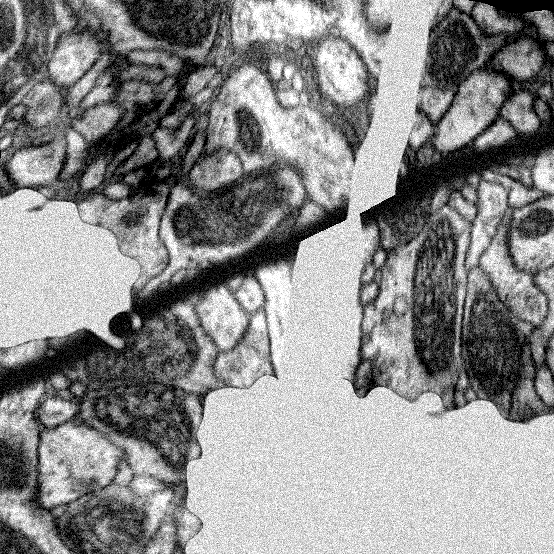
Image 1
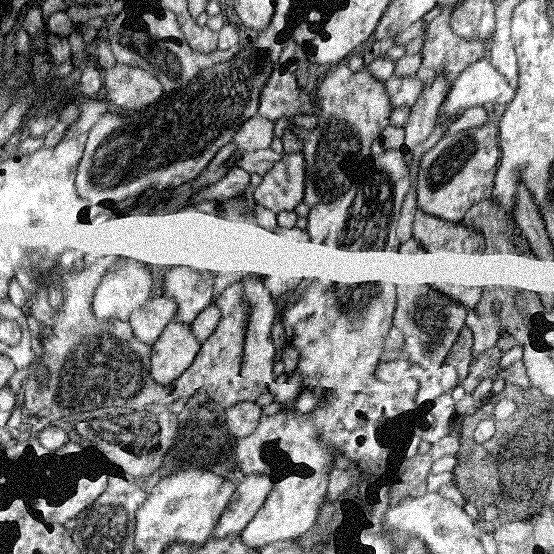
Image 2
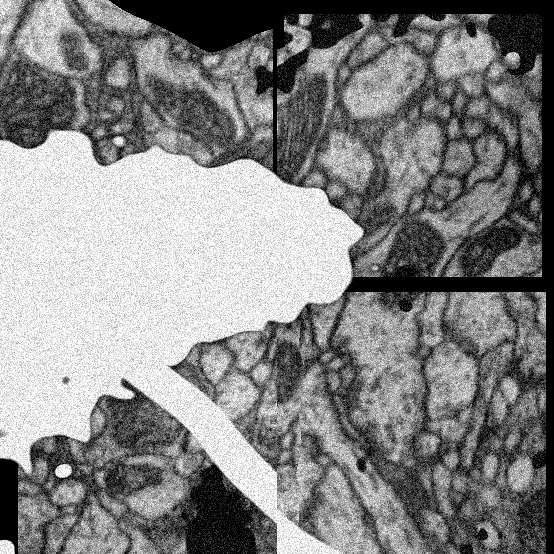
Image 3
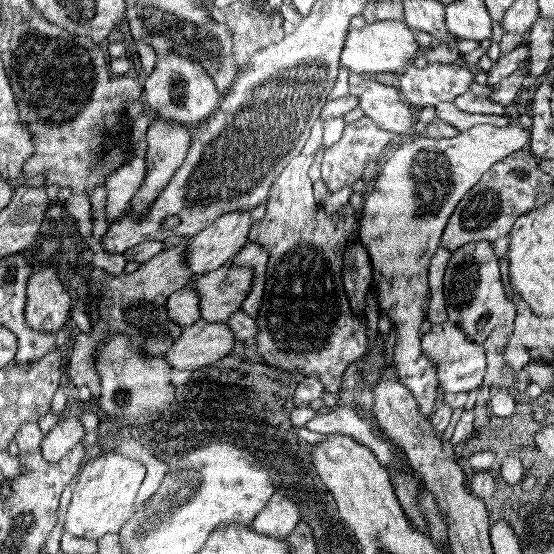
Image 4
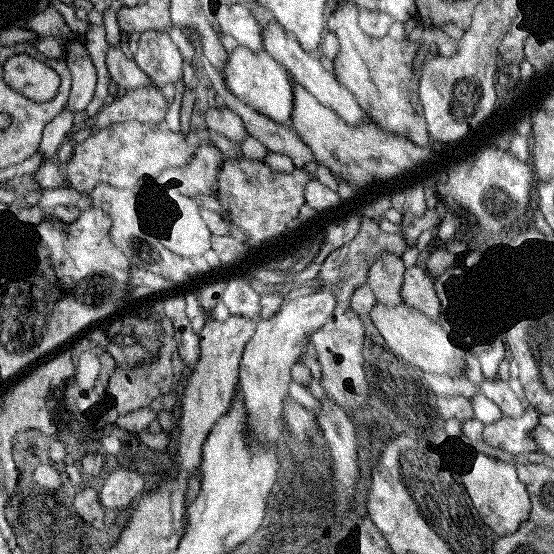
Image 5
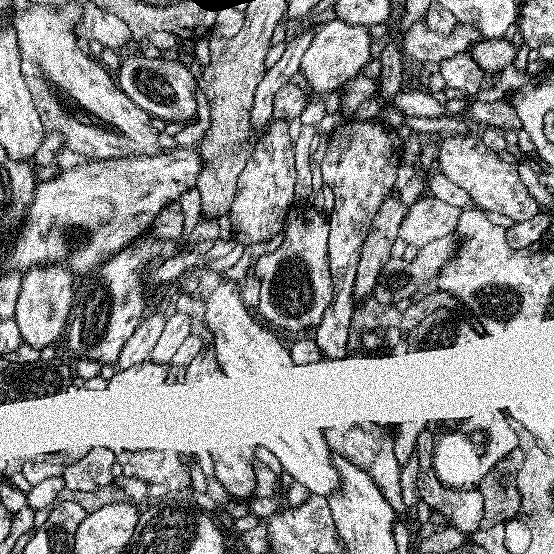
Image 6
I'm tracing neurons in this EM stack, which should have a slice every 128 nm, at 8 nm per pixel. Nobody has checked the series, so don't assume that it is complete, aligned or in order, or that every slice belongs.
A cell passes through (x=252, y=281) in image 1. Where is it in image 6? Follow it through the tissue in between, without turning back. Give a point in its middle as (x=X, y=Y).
(x=190, y=350)

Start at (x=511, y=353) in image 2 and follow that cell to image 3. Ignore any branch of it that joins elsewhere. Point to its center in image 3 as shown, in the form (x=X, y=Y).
(x=513, y=387)

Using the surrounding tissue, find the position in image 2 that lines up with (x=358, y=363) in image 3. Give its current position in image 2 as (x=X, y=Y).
(x=314, y=356)

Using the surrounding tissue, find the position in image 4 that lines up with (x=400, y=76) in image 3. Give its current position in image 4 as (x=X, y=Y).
(x=410, y=43)

